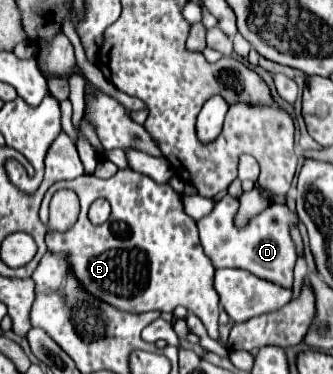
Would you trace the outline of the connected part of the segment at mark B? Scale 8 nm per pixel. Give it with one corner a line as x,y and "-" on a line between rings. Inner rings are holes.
119,170
115,176
107,180
89,176
89,174
83,174
75,180
61,180
61,182
55,182
45,192
45,198
41,204
43,224
49,222
47,218
49,200
61,188
69,188
79,196
79,202
81,202
79,220
67,232
47,232
45,242
49,250
69,254
69,264
75,276
93,296
99,296
99,300
107,300
107,304
119,310
125,310
125,312
149,312
149,310
173,312
177,306
185,306
189,312
193,312
203,322
209,336
219,342
219,322
217,322
219,320
219,308
217,308
219,294
213,288
215,268
199,244
195,220
183,212
181,196
175,196
169,184
157,184
149,176
143,176
131,170
-
97,198
105,198
111,204
111,216
101,226
93,226
87,218
87,206
91,206
91,202
95,202

